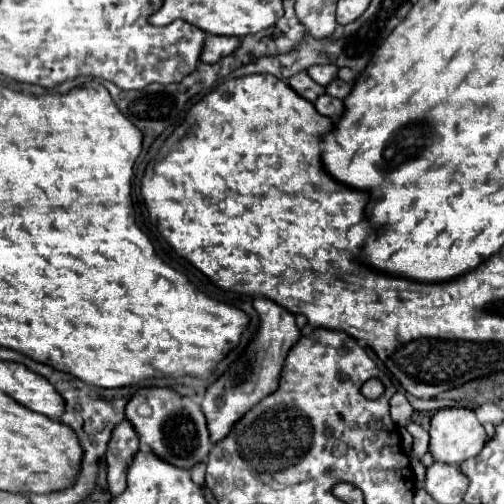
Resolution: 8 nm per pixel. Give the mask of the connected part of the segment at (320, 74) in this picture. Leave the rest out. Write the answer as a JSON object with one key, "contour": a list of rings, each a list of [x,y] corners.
{"contour":[[[315,65],[315,67],[309,67],[307,69],[307,73],[309,73],[309,77],[315,81],[315,83],[319,83],[319,85],[323,85],[323,87],[327,87],[335,77],[337,77],[337,67],[335,65]]]}

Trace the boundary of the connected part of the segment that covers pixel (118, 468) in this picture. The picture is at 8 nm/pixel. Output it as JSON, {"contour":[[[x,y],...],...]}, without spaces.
{"contour":[[[127,421],[119,423],[107,447],[107,483],[109,483],[109,491],[113,497],[125,491],[127,467],[131,459],[137,455],[137,451],[139,451],[137,433]]]}

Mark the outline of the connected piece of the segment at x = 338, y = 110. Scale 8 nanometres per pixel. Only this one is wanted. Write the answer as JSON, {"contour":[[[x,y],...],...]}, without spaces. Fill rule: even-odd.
{"contour":[[[321,95],[321,97],[317,99],[317,103],[313,103],[313,105],[317,107],[317,111],[319,111],[321,115],[331,117],[331,119],[339,119],[341,113],[345,111],[343,101],[339,101],[339,99],[335,99],[335,97],[329,97],[329,95]]]}

